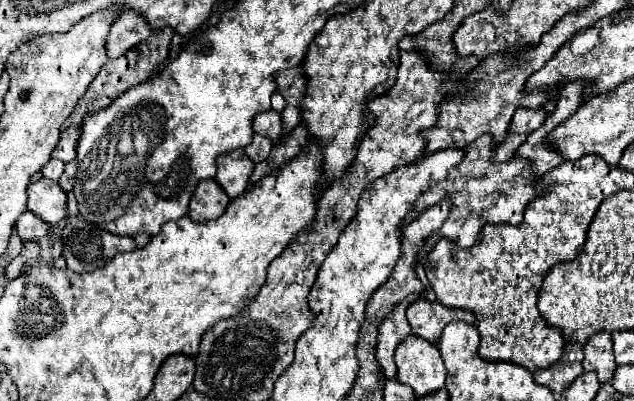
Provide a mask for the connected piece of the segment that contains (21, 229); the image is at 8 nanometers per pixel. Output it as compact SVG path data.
M24 213L18 221L16 221L16 231L18 237L24 241L38 241L44 235L48 235L50 225L44 225L44 221L40 221L34 213Z

